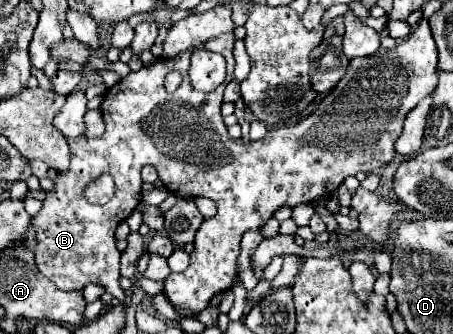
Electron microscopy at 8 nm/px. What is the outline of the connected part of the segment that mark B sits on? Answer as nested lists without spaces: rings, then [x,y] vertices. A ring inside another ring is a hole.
[[[423,17],[413,33],[393,49],[379,47],[373,57],[353,59],[347,67],[347,73],[337,83],[337,87],[325,95],[319,107],[293,127],[281,127],[267,131],[267,135],[259,141],[239,141],[239,139],[225,139],[227,127],[221,117],[221,103],[223,103],[223,89],[233,79],[235,59],[233,59],[233,43],[235,35],[223,33],[221,37],[209,39],[203,47],[207,51],[221,53],[227,57],[227,81],[219,85],[213,93],[199,93],[191,87],[187,67],[191,49],[181,53],[181,57],[173,59],[155,59],[151,65],[141,67],[139,71],[131,71],[119,83],[109,87],[103,95],[101,113],[105,119],[105,133],[95,139],[77,137],[69,139],[71,149],[71,163],[65,173],[57,173],[53,181],[53,191],[47,193],[41,211],[31,219],[31,227],[35,229],[35,263],[37,269],[51,279],[57,289],[61,291],[77,291],[89,283],[103,285],[109,293],[124,304],[125,291],[119,283],[121,252],[115,247],[115,229],[121,221],[125,221],[141,199],[141,169],[145,165],[155,165],[159,169],[159,179],[163,185],[177,197],[209,197],[217,203],[217,215],[205,221],[197,235],[195,235],[195,251],[191,253],[191,263],[183,273],[173,273],[165,279],[165,297],[175,305],[179,317],[193,317],[201,313],[209,301],[231,289],[237,281],[237,257],[239,257],[239,243],[245,231],[261,231],[263,225],[275,215],[277,209],[283,205],[297,207],[301,203],[315,203],[319,197],[331,197],[335,189],[345,181],[349,175],[357,175],[359,171],[373,173],[379,167],[387,165],[395,157],[395,141],[401,135],[405,115],[415,109],[415,105],[433,93],[437,87],[437,47],[431,37],[431,29],[427,19]],[[169,71],[177,71],[183,81],[175,93],[167,93],[165,89],[165,75]],[[109,173],[115,179],[115,197],[105,205],[89,205],[83,197],[83,189],[95,177]]]

